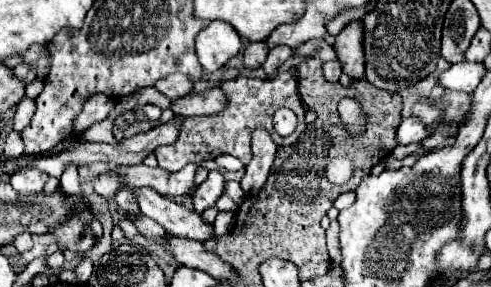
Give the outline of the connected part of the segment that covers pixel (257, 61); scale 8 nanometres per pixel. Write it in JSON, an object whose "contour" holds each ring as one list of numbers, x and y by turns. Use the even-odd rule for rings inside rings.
{"contour":[[257,41,257,43,249,43,245,47,245,53,243,53,243,65,247,69,259,69,263,63,265,63,265,57,267,57,267,47,265,43]]}

